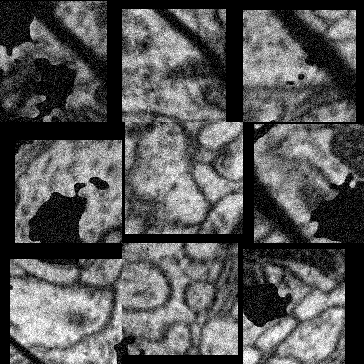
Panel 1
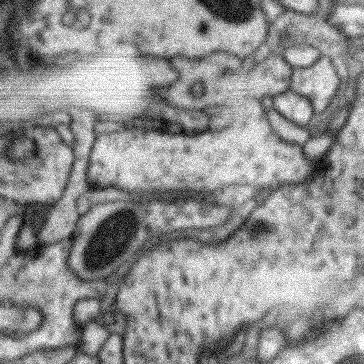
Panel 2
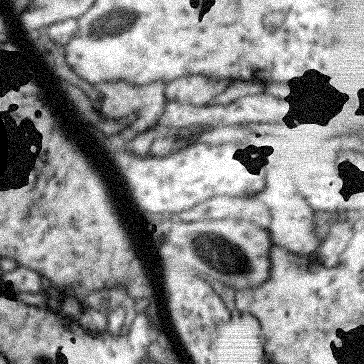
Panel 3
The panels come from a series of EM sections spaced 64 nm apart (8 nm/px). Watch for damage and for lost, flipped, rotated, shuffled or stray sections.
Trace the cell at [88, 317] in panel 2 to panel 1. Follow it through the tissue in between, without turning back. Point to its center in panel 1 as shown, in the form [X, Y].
[199, 296]

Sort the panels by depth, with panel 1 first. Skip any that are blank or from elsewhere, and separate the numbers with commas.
1, 2, 3

